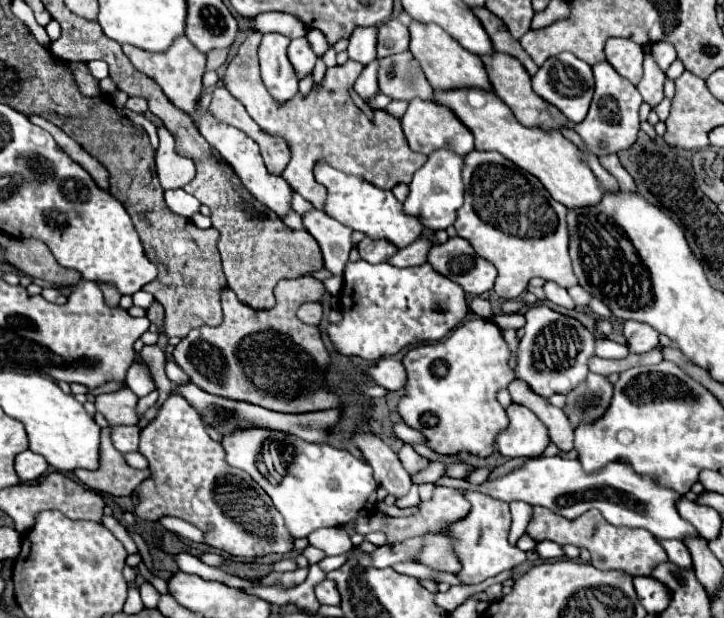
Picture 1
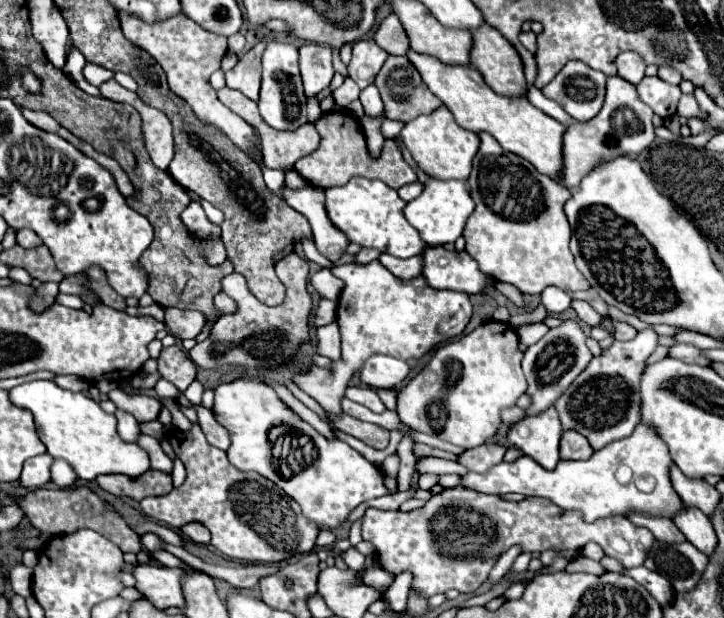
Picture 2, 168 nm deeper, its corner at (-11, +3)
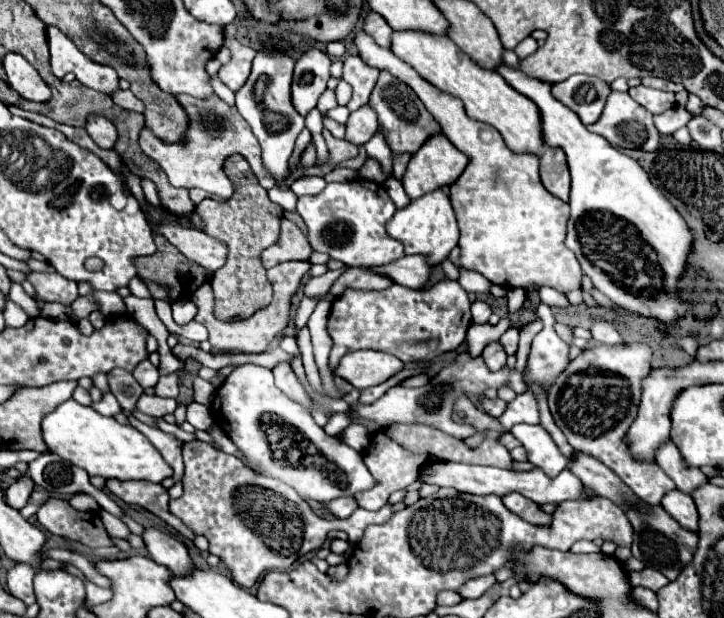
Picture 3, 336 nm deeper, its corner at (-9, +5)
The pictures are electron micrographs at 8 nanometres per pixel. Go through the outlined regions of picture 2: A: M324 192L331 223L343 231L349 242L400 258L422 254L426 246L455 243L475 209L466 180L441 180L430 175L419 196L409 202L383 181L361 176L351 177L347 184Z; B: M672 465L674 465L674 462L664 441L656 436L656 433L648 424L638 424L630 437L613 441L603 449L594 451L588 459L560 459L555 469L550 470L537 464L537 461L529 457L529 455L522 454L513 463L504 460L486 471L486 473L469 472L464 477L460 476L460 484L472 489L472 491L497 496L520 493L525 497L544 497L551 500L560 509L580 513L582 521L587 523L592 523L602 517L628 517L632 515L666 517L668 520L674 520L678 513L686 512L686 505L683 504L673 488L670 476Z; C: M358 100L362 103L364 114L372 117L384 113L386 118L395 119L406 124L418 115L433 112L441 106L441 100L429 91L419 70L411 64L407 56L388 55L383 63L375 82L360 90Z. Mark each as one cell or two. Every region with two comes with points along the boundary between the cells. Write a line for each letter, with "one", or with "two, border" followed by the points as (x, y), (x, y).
A: two, border (406, 202), (402, 208), (404, 218), (418, 232), (426, 245)
B: one
C: two, border (373, 84), (378, 88), (384, 112)

